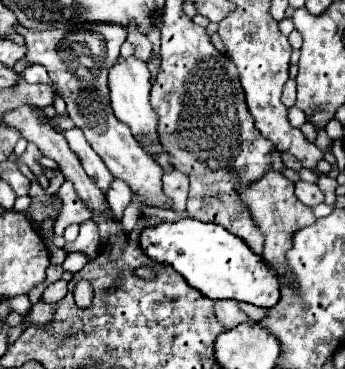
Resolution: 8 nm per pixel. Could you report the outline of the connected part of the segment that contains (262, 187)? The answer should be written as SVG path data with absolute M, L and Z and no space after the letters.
M269 170L259 182L241 188L239 194L245 200L245 204L249 206L249 210L253 212L253 220L259 226L259 230L265 236L265 250L263 256L265 260L269 260L269 264L277 270L277 272L289 272L289 268L285 268L285 252L289 250L289 244L293 244L293 232L297 232L297 228L305 228L309 224L315 224L315 214L297 200L295 196L295 184L291 180L287 180L283 174Z

